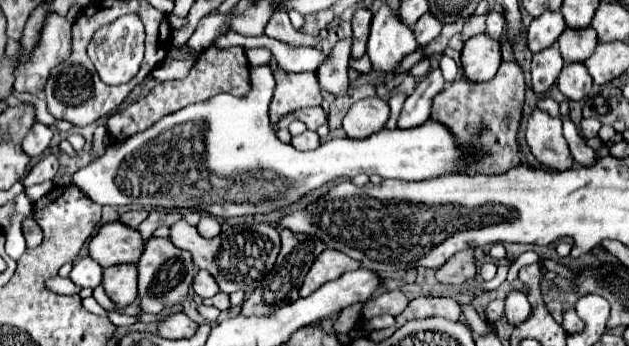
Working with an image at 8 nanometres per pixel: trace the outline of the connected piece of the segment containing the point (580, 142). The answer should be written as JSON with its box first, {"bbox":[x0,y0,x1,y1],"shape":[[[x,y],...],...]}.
{"bbox":[561,115,595,165],"shape":[[[561,115],[561,121],[563,121],[563,135],[569,143],[569,149],[571,149],[575,163],[577,165],[591,165],[595,161],[595,151],[579,135],[579,131],[577,131],[577,127],[569,115]]]}

